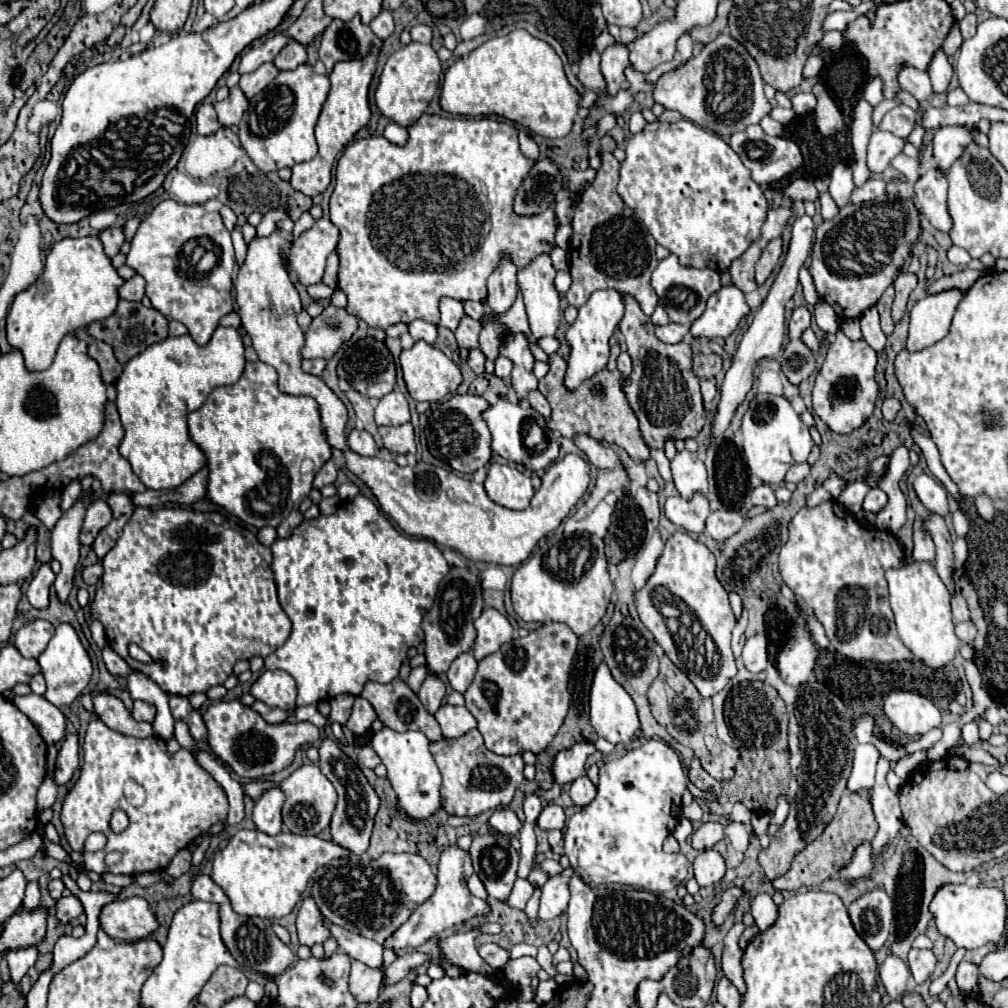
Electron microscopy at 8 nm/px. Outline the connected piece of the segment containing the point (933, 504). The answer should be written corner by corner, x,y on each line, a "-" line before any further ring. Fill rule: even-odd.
921,474
915,478
913,482
913,490
917,494
917,498
921,500
921,504
939,514
939,516
947,516
949,514
949,504
947,504
947,492
945,488
941,486
941,482
937,482
935,478
927,476
927,474

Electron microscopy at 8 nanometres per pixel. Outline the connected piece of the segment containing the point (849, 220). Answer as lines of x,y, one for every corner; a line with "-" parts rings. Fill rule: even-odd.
901,178
889,180
885,196
879,196
877,200
863,202
863,204
847,204
839,210
835,218
825,220
817,228
809,274
813,276
813,284
819,298
829,302
841,318
859,318
863,310
875,306
881,294
885,292
885,288
893,284
897,272
905,266
907,258
911,256
911,248
915,246
921,234
919,210
913,204
913,194
915,194
913,184
909,184
907,180
901,180

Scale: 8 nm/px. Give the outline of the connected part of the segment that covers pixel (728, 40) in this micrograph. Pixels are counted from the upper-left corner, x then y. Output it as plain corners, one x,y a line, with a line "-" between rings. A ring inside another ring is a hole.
721,34
717,40
713,40
711,44
707,44
699,56
687,60
685,64
677,66
675,70
663,74
657,82
655,82
655,90
653,90
653,100
661,106
665,106
667,110
677,110
683,114
683,118
699,124
701,128
719,134
721,138
729,138
733,132
747,128
749,124
759,124
763,116
769,114
771,104
767,102
765,94
763,94
763,80
757,68
757,62
749,56
749,52
737,42
733,40
729,34
-
725,46
735,46
735,52
745,60
749,76
751,76
751,98
713,98
707,88
705,88
705,74
707,74
707,64
711,62
713,54
721,52

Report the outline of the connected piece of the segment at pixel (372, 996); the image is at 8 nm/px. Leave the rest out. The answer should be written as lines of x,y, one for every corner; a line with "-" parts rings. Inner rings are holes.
351,962
349,990
359,1004
373,1004
381,994
381,970
373,970
361,962

